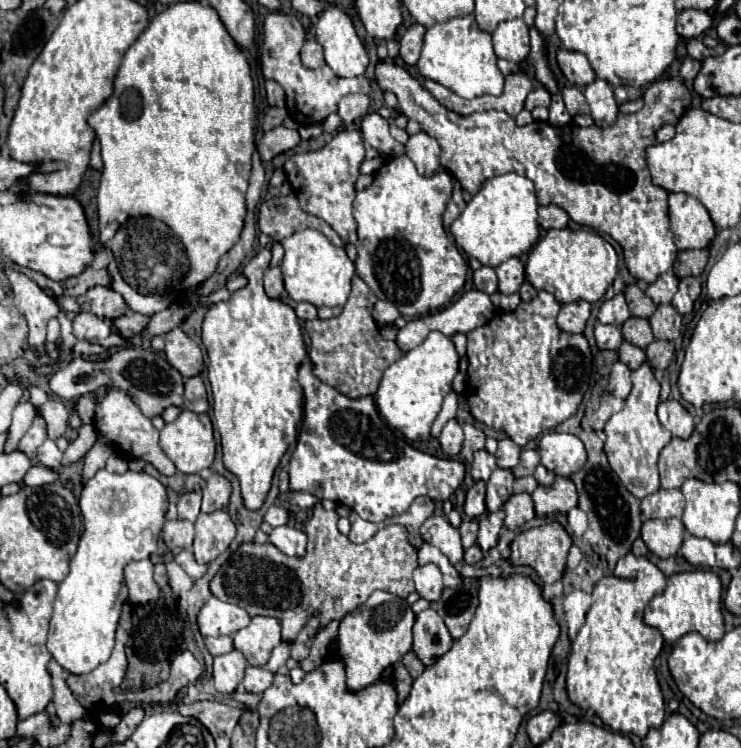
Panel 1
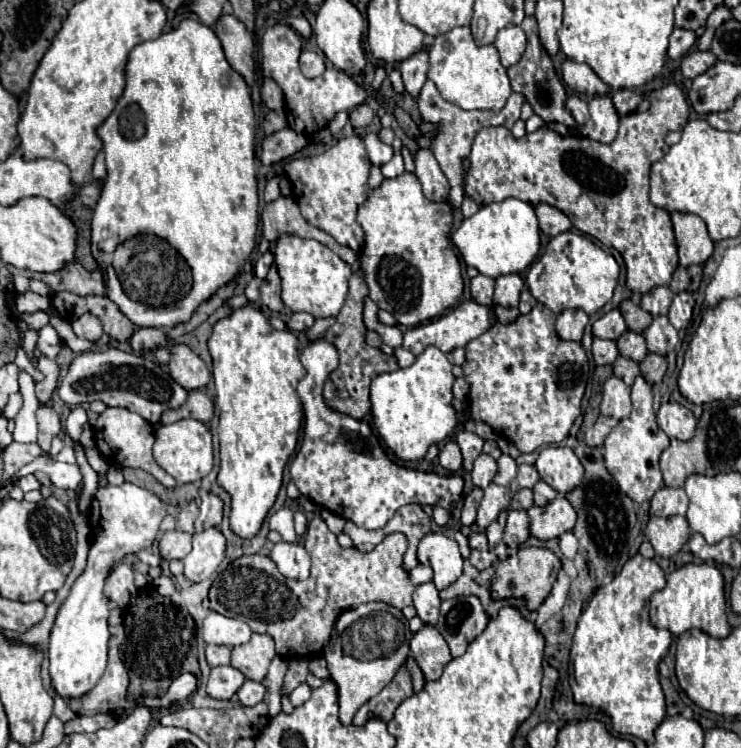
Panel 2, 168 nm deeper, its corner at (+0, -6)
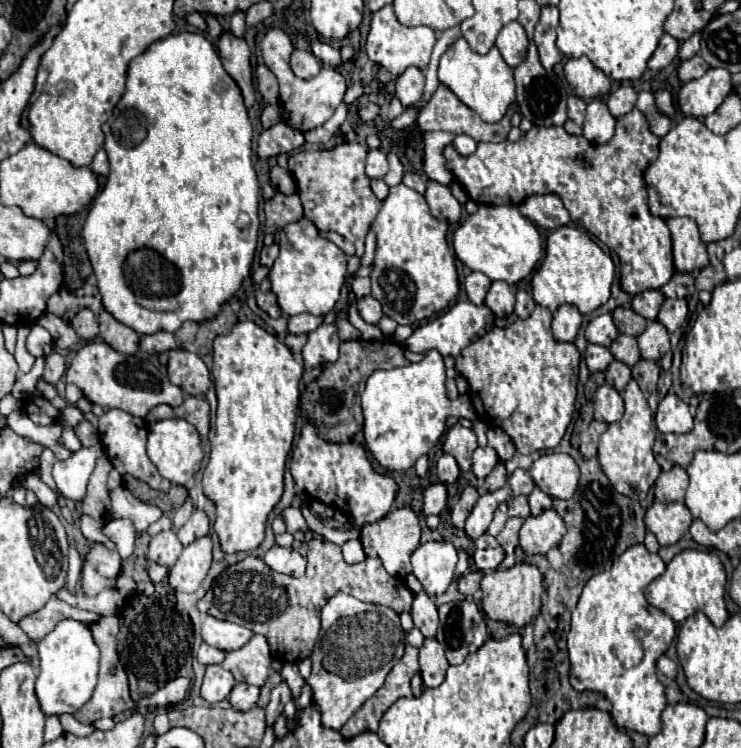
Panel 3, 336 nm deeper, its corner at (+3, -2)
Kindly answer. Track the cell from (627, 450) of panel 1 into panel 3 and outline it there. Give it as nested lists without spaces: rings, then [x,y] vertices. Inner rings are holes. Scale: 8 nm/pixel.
[[[634,379],[626,385],[624,403],[626,403],[624,417],[616,423],[610,423],[608,431],[600,437],[598,461],[602,465],[602,471],[606,473],[606,477],[610,479],[610,483],[614,485],[618,493],[634,501],[642,501],[646,499],[650,487],[656,483],[658,475],[662,473],[652,453],[654,439],[656,439],[656,427],[654,427],[654,419],[652,419],[652,411],[648,407],[646,395],[640,391]]]

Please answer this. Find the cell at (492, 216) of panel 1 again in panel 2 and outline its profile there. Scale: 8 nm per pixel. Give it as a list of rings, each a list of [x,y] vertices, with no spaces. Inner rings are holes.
[[[513,197],[501,203],[483,205],[473,217],[463,219],[461,227],[451,235],[451,241],[467,265],[493,279],[525,271],[537,259],[541,249],[541,233],[533,207]]]

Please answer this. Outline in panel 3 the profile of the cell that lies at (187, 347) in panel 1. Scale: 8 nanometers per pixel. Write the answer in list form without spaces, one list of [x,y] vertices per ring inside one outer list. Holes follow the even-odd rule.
[[[172,349],[168,359],[168,377],[188,395],[204,395],[210,387],[210,371],[204,361],[186,349]]]

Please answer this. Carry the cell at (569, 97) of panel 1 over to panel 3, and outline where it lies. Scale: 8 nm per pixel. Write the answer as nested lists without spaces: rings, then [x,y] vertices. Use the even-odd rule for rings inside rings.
[[[576,95],[568,97],[568,119],[572,119],[576,125],[582,125],[584,113],[586,113],[586,101]]]

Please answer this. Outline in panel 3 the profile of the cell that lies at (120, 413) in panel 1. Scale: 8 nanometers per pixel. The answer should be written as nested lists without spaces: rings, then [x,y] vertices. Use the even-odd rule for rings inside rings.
[[[110,409],[106,411],[102,417],[98,417],[98,431],[100,431],[100,439],[106,445],[106,455],[112,463],[116,463],[120,467],[122,473],[130,473],[138,479],[142,479],[144,483],[148,483],[152,489],[158,491],[168,491],[170,489],[170,481],[160,477],[158,469],[152,465],[152,461],[146,455],[146,439],[148,439],[148,423],[140,417],[132,417],[130,413],[124,413],[122,409]]]

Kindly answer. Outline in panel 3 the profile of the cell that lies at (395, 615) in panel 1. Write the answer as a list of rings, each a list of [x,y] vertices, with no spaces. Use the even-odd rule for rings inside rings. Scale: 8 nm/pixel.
[[[336,593],[322,609],[322,629],[310,655],[312,675],[308,683],[314,691],[312,699],[322,711],[322,725],[340,731],[354,711],[384,685],[388,671],[396,663],[396,651],[404,649],[404,645],[404,629],[394,609]]]

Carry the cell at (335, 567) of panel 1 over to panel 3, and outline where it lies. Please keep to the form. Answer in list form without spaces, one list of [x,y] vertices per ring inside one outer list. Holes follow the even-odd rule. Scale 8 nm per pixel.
[[[312,537],[308,541],[308,567],[304,577],[294,579],[272,571],[260,557],[248,555],[236,565],[226,567],[198,601],[198,609],[216,619],[234,621],[252,633],[268,639],[270,653],[280,663],[300,663],[310,657],[320,633],[320,609],[338,591],[366,603],[392,607],[396,613],[410,611],[412,593],[404,581],[392,577],[378,557],[366,557],[360,563],[346,563],[338,545]]]

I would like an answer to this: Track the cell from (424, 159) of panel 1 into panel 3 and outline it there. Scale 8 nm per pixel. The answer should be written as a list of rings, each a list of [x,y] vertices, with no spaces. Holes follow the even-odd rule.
[[[426,179],[426,203],[430,207],[430,213],[438,219],[446,219],[448,223],[456,223],[462,215],[462,207],[452,195],[448,185],[442,185],[434,179]]]

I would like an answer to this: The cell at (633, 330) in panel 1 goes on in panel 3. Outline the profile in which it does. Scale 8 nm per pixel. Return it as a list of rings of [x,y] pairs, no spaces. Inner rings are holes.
[[[620,333],[616,337],[616,341],[610,345],[610,351],[618,361],[626,363],[628,367],[632,367],[636,361],[640,361],[640,349],[638,349],[636,337],[628,337],[624,333]]]

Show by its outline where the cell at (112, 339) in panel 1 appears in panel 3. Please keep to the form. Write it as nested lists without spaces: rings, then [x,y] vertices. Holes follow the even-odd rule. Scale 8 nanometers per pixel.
[[[44,313],[36,323],[42,325],[52,335],[56,347],[60,347],[60,349],[70,349],[78,343],[78,337],[76,337],[72,325],[62,321],[60,317],[56,317],[52,313]]]

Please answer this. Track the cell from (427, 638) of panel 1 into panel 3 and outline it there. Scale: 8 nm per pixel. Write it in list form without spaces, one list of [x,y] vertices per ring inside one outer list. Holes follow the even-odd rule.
[[[424,639],[420,647],[420,675],[426,687],[438,687],[444,681],[448,661],[444,647],[436,639]]]

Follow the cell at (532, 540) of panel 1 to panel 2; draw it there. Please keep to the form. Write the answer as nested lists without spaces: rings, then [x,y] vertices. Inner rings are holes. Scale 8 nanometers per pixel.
[[[541,547],[519,549],[519,553],[501,561],[497,566],[493,583],[491,583],[491,597],[493,599],[511,599],[511,597],[525,599],[527,609],[535,611],[547,599],[559,569],[561,569],[561,561],[549,549],[541,549]]]

